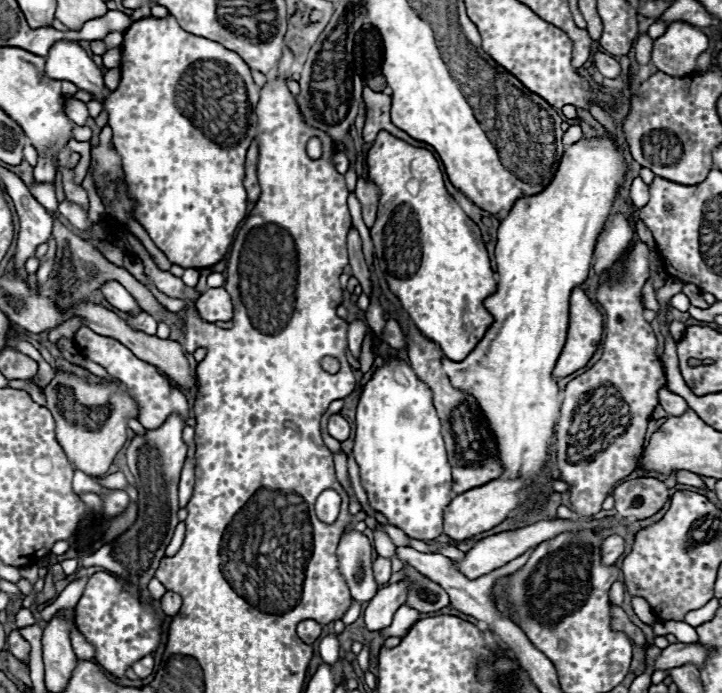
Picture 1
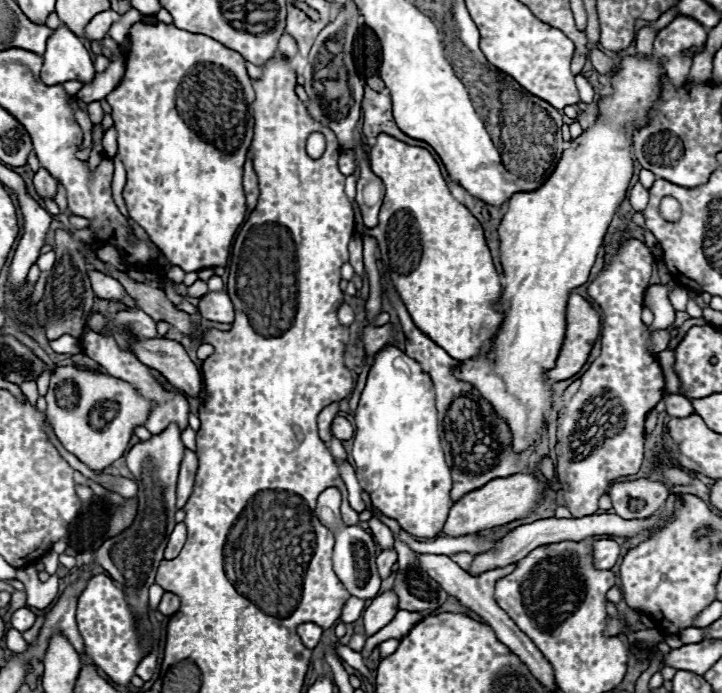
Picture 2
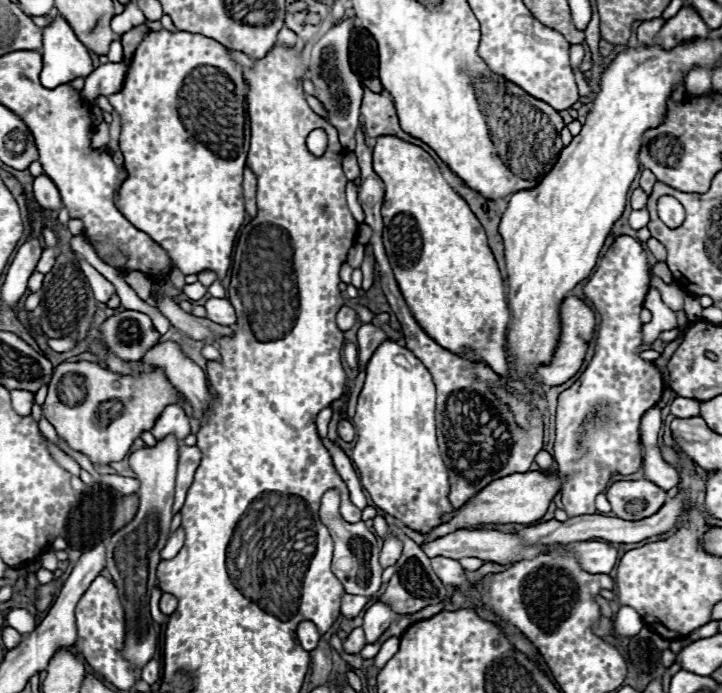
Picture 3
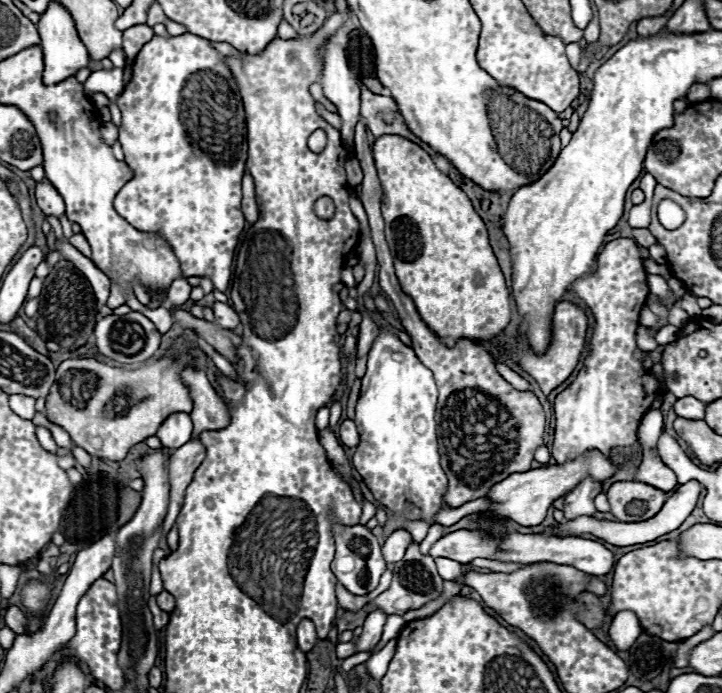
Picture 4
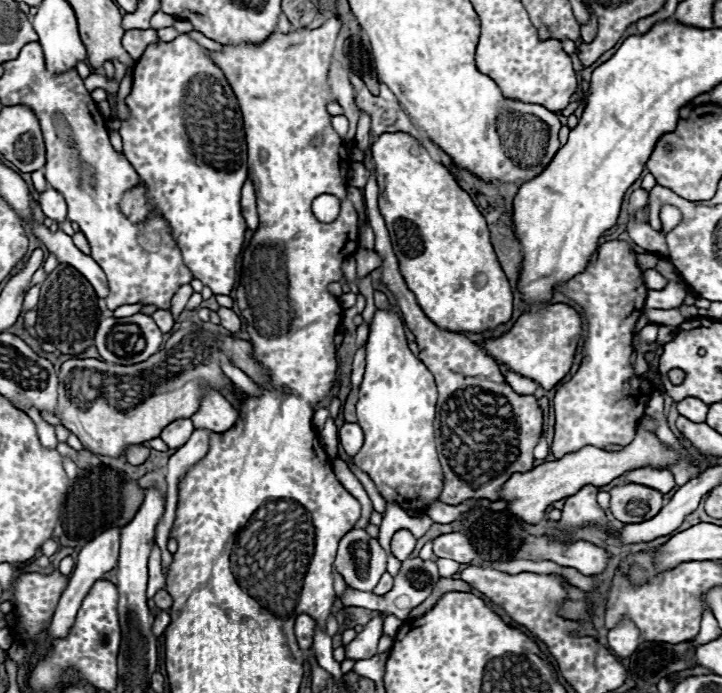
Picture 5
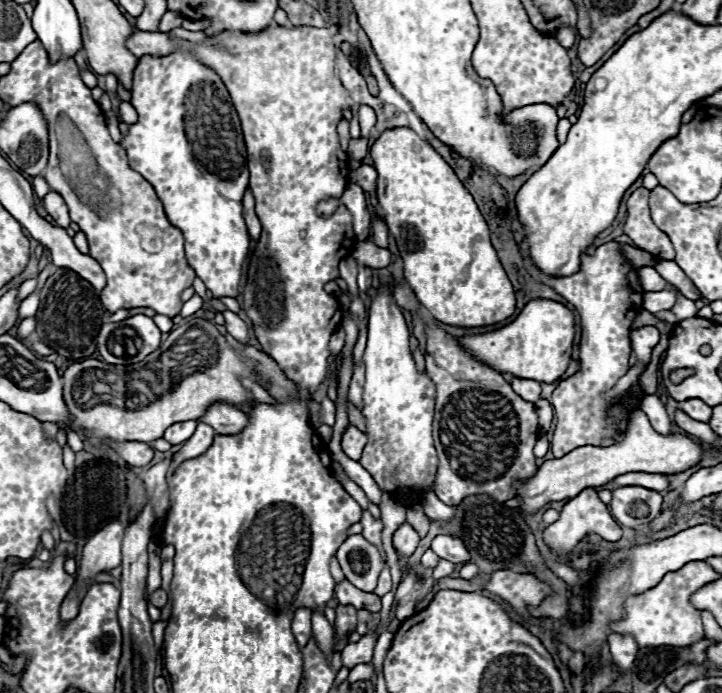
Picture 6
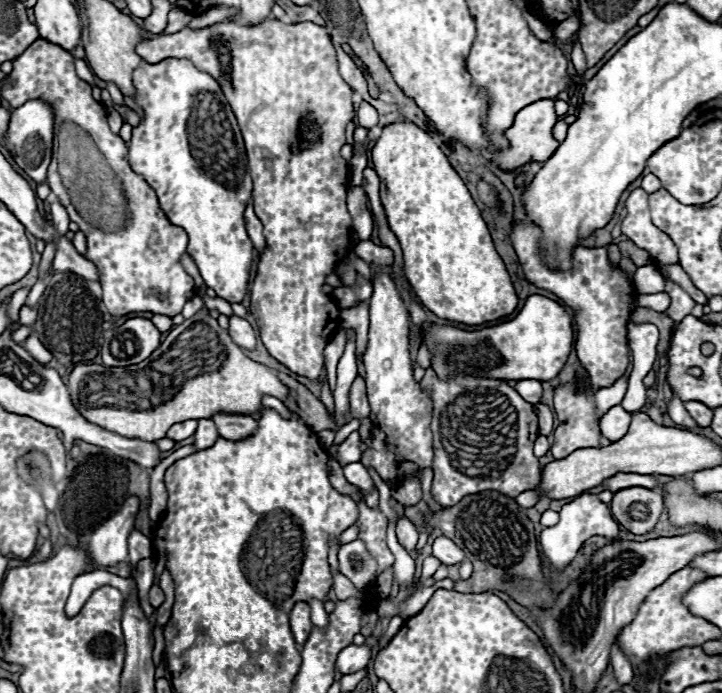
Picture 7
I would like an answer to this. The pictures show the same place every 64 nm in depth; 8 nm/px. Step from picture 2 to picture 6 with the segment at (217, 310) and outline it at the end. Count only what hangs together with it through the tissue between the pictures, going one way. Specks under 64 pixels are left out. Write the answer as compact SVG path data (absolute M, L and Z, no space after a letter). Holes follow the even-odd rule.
M224 310L222 312L224 314L224 320L226 320L226 330L236 338L236 340L244 340L246 338L246 332L248 332L248 328L246 328L246 324L244 324L244 320L238 316L238 314L234 314L234 312L230 312L230 310Z

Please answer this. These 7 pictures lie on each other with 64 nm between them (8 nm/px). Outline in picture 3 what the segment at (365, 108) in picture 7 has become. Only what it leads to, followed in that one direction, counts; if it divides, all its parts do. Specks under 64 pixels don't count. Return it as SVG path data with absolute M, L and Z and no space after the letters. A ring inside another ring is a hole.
M358 128L356 132L356 158L360 164L360 182L358 182L358 202L364 210L364 224L372 228L372 246L374 246L374 258L380 274L382 290L388 298L390 308L396 312L396 318L402 324L402 332L406 338L406 348L422 360L422 364L430 370L438 402L436 402L436 422L438 422L438 442L440 452L444 458L444 464L450 474L450 502L454 508L460 508L466 500L470 500L474 494L478 494L484 486L488 486L492 480L516 474L516 472L528 472L530 464L534 462L534 456L542 450L542 414L538 410L530 412L530 428L520 430L514 422L514 416L510 408L488 392L486 386L482 386L476 378L484 378L492 384L500 384L500 378L496 372L492 372L490 366L484 362L472 362L466 358L460 358L446 348L438 346L414 320L408 304L404 302L398 284L394 280L390 262L386 258L384 246L382 246L382 216L380 206L384 202L384 184L372 170L372 152L364 144L364 134Z

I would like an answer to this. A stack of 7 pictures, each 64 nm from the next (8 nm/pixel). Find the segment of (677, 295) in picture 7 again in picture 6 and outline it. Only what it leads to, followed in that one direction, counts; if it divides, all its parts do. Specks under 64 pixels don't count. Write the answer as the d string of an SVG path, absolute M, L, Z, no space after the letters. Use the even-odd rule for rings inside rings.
M678 296L678 302L676 302L676 306L672 308L672 312L676 314L676 318L678 318L678 320L694 318L694 316L696 316L694 300L688 300L688 298L684 298L684 296Z

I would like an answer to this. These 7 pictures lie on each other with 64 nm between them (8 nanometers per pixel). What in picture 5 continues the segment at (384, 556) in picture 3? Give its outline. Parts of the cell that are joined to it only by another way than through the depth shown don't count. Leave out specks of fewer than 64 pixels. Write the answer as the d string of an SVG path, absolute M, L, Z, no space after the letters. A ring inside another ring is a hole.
M398 530L390 540L390 554L398 560L404 560L412 554L416 543L417 539L408 530Z

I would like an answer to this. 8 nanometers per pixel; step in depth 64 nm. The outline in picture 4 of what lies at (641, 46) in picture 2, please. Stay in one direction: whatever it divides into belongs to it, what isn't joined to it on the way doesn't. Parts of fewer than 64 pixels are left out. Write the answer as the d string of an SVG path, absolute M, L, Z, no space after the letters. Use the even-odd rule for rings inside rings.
M654 16L654 18L642 18L637 23L637 32L640 38L648 38L648 36L654 36L658 34L668 22L668 16Z

